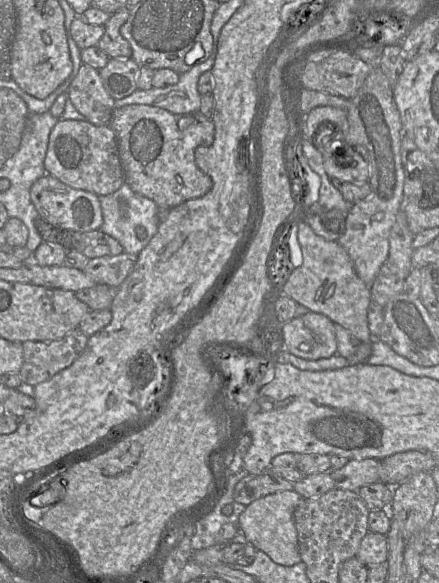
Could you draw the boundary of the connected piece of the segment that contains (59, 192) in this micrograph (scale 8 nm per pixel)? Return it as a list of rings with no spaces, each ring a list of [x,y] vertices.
[[[45,174],[33,183],[30,197],[39,217],[56,227],[86,232],[100,229],[103,223],[102,208],[96,194],[74,189],[50,174]]]

